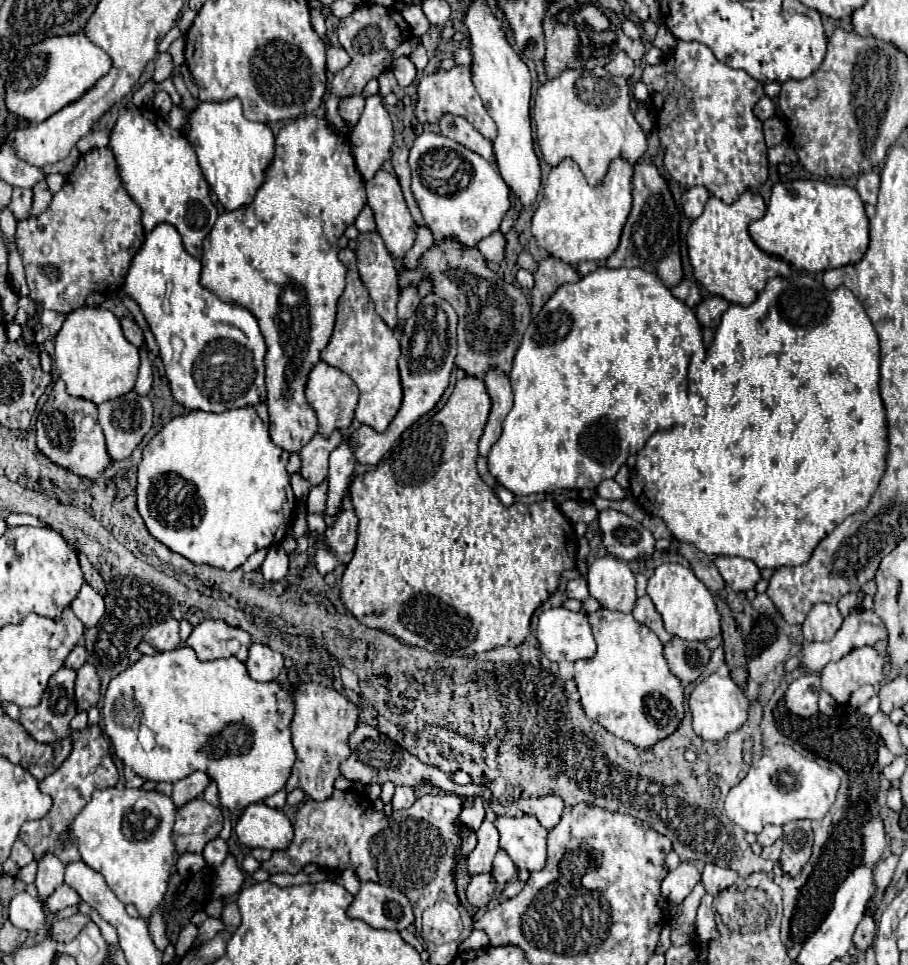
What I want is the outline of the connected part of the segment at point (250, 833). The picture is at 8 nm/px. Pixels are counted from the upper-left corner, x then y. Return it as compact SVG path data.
M256 802L242 810L236 822L236 836L248 848L284 850L292 842L294 828L282 810Z

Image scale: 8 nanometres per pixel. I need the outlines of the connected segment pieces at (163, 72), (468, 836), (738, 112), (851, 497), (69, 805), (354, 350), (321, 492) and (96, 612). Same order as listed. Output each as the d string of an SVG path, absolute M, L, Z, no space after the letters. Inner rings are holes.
M160 52L158 58L156 58L154 80L156 80L156 82L162 82L162 80L170 78L172 70L174 70L174 64L172 64L172 56L170 56L170 52Z
M462 826L462 846L460 846L460 858L466 858L474 848L476 848L476 834Z
M678 40L676 57L656 66L647 65L641 79L646 82L652 104L658 110L658 132L662 146L666 146L664 166L670 178L686 188L702 184L712 192L712 196L728 204L748 188L764 184L768 178L768 148L764 144L762 122L752 112L756 102L764 96L764 86L758 80L748 76L744 70L734 70L716 60L712 50L702 42L684 40Z
M794 272L792 276L784 278L784 276L776 276L772 280L768 280L766 288L758 294L758 298L750 304L750 306L740 306L740 304L732 304L724 316L722 316L722 322L716 330L716 336L714 336L714 342L712 346L708 348L706 352L706 360L704 364L698 368L698 370L688 370L688 396L690 396L690 402L692 402L692 418L686 422L686 424L680 424L680 426L672 426L668 430L658 430L656 434L652 434L648 438L648 442L644 444L644 448L640 450L638 454L638 460L636 460L636 468L634 468L634 478L630 480L630 490L632 490L632 496L636 498L636 502L650 514L654 516L660 516L668 530L680 540L680 542L688 542L688 544L694 544L698 550L702 550L704 554L708 556L740 556L740 558L748 558L748 560L754 560L758 568L780 568L780 566L800 566L804 562L808 562L808 558L812 556L812 550L818 546L818 542L830 534L838 524L844 522L846 516L854 514L854 512L860 512L868 506L884 470L886 470L886 452L888 452L888 422L886 422L886 410L884 410L884 404L882 404L882 398L880 398L880 346L878 346L878 334L870 322L870 318L866 316L864 312L864 306L856 300L856 296L846 288L846 286L838 286L836 290L828 290L826 286L822 286L822 280L820 278L814 278L806 272Z
M88 724L84 730L74 730L70 738L72 738L70 756L64 760L64 764L58 770L48 774L38 784L42 792L52 796L50 812L44 818L40 818L40 820L24 822L22 828L20 828L20 836L18 838L22 838L28 844L28 848L34 852L36 860L44 852L56 854L64 864L80 860L80 852L78 852L78 846L76 846L76 838L70 832L70 824L74 822L76 814L88 804L88 798L92 796L94 790L112 788L118 782L118 770L116 770L116 766L112 762L110 746L108 746L108 742L102 736L100 726Z
M342 248L338 252L338 258L348 268L346 290L338 300L338 314L332 338L322 350L320 358L330 366L346 372L356 382L360 390L356 420L360 424L372 426L376 432L384 432L402 404L402 386L398 374L400 342L396 338L396 332L388 328L384 320L374 312L374 302L370 300L368 290L356 270L356 254L350 248Z
M322 482L320 486L314 486L308 494L308 510L310 512L316 512L316 514L322 514L326 518L326 524L332 524L334 522L334 516L326 516L324 514L324 506L326 506L326 490L328 490L328 484Z
M84 582L78 596L72 600L72 610L86 628L94 628L104 614L104 598Z

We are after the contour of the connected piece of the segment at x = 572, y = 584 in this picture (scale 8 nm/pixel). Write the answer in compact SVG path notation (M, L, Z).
M576 578L576 580L570 580L568 586L566 586L566 596L568 598L576 598L576 600L586 600L590 594L588 594L588 582L586 578Z

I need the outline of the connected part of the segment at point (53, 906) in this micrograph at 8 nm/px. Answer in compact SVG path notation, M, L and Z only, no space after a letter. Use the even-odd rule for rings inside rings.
M64 882L64 886L60 886L60 890L52 892L50 902L48 902L48 910L54 914L54 912L58 912L58 910L62 910L62 908L66 908L66 906L76 906L76 904L78 904L78 894L76 894L76 890L72 890L72 888Z

